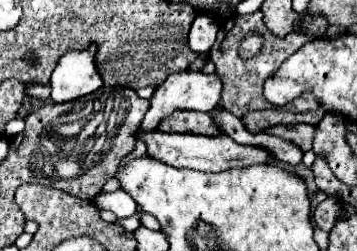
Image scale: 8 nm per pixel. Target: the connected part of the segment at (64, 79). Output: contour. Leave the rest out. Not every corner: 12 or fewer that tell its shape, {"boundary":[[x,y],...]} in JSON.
{"boundary":[[95,46],[63,54],[51,76],[61,104],[103,86]]}

